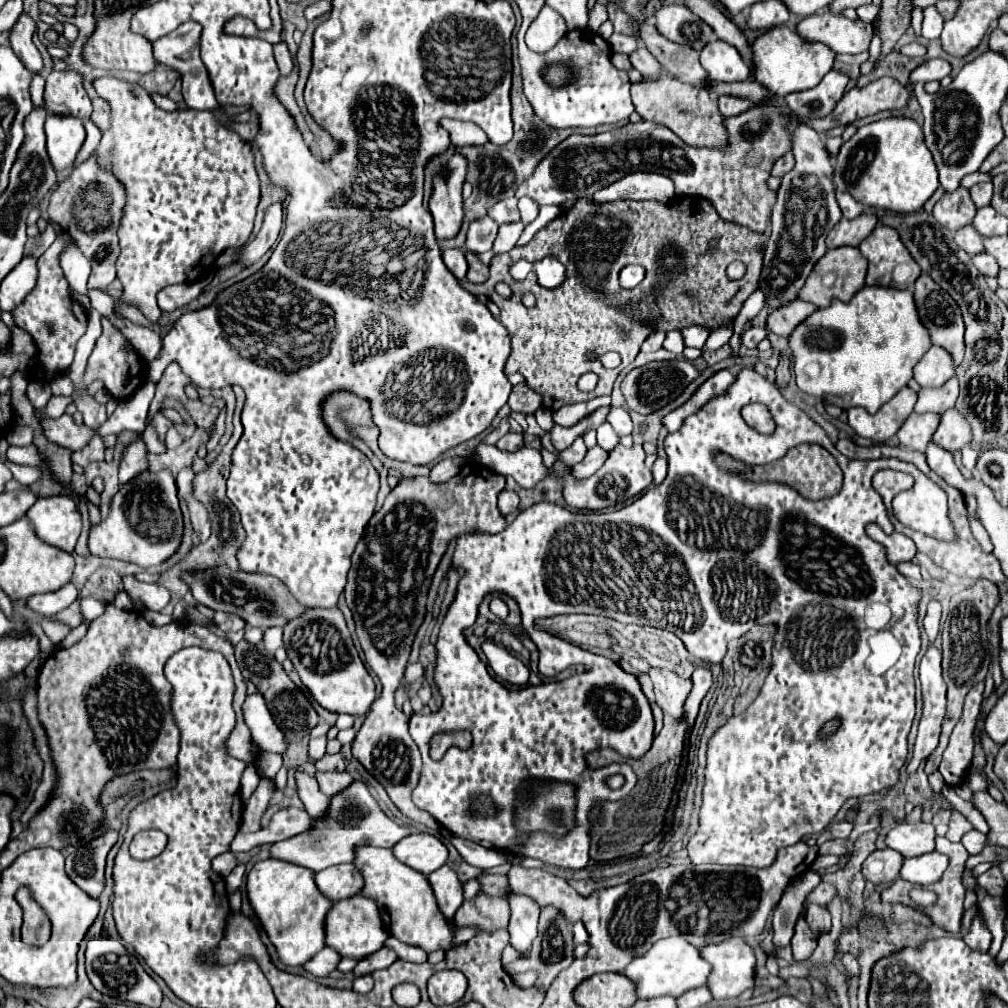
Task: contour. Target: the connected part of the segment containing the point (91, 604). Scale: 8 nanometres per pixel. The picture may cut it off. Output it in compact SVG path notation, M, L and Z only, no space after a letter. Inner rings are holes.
M80 598L80 614L84 616L84 620L94 620L94 618L98 618L98 614L102 614L102 604L100 604L100 600L96 600L96 598Z

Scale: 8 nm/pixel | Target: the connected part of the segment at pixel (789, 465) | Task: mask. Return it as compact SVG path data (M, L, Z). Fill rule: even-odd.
M814 444L796 446L796 448L790 450L782 460L778 460L778 462L770 464L770 466L764 466L764 468L746 468L744 464L734 462L732 458L726 458L726 454L718 454L716 462L718 462L720 466L724 466L724 468L738 468L738 470L744 470L746 476L748 476L748 478L754 478L754 480L786 482L786 484L794 486L804 498L810 498L810 500L820 500L820 498L828 498L828 496L832 496L832 494L837 494L843 482L843 474L841 469L838 468L836 460L834 460L826 450L822 450L820 446L814 446ZM823 489L828 492L822 492Z

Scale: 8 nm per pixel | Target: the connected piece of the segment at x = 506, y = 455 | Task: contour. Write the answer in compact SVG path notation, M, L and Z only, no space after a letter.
M480 444L476 448L480 464L484 464L488 470L494 470L502 476L512 476L522 488L532 488L538 484L544 476L548 476L548 468L542 464L542 456L536 448L524 446L518 452L502 452L496 446Z

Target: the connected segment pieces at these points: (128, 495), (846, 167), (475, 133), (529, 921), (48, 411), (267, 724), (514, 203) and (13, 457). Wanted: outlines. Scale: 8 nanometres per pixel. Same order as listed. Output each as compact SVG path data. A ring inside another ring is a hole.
M170 470L142 472L134 482L128 482L118 490L112 500L110 514L98 526L92 526L88 548L92 556L118 558L136 562L144 568L156 566L170 558L182 540L182 512L178 502L178 490Z
M886 118L858 128L858 132L848 142L842 144L836 156L834 184L838 190L850 192L862 204L876 206L882 210L892 210L892 212L914 212L920 210L924 202L936 192L938 170L930 150L924 144L922 128L912 118Z
M442 118L440 125L450 134L450 140L452 140L454 146L472 146L472 144L478 146L478 144L488 142L486 134L484 134L476 124L460 122L460 120L450 118Z
M508 894L508 904L512 910L510 924L508 924L508 934L510 934L510 944L520 952L528 952L532 948L532 942L536 938L536 926L538 926L538 914L540 906L526 896Z
M52 396L52 398L48 400L46 408L44 408L44 414L46 414L48 418L60 418L70 402L72 402L70 396Z
M260 694L246 698L244 718L246 718L246 724L252 732L254 744L258 746L260 752L286 754L288 740L284 738L282 730L274 724L274 720L272 720L272 716L264 704L264 698Z
M506 198L500 200L498 204L494 204L488 214L498 222L498 224L506 224L506 222L516 222L520 220L520 212L518 212L518 198Z
M10 446L6 450L6 460L20 466L36 466L38 464L36 446Z

